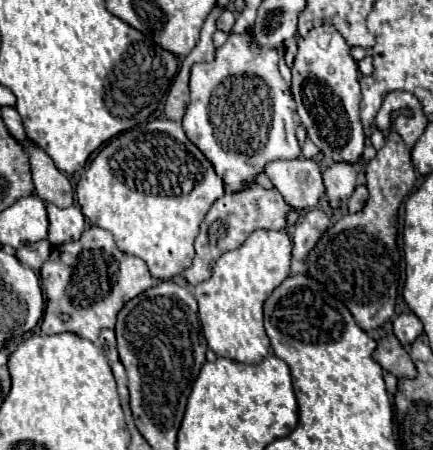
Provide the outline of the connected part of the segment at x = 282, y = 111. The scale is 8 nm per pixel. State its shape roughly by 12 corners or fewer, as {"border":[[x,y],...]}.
{"border":[[230,32],[184,132],[226,190],[300,156],[280,54]]}

